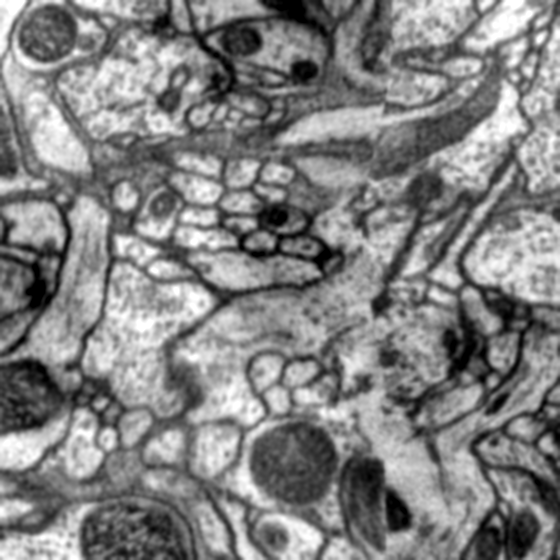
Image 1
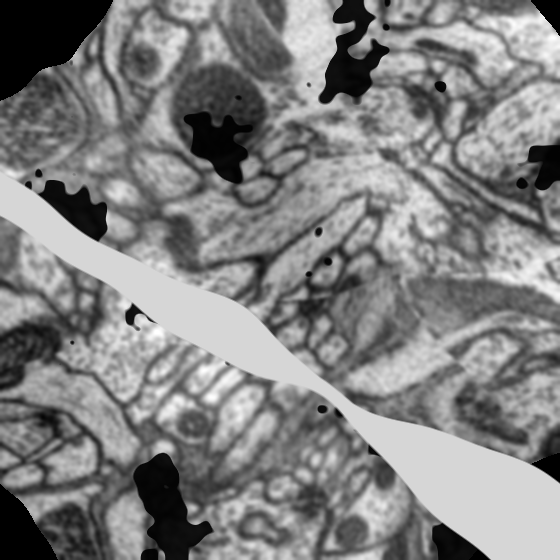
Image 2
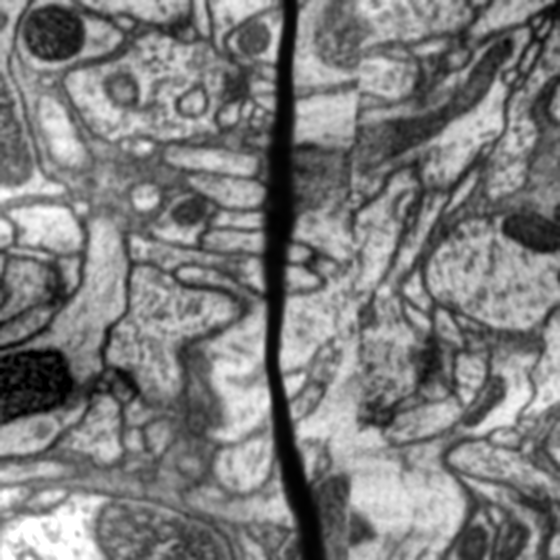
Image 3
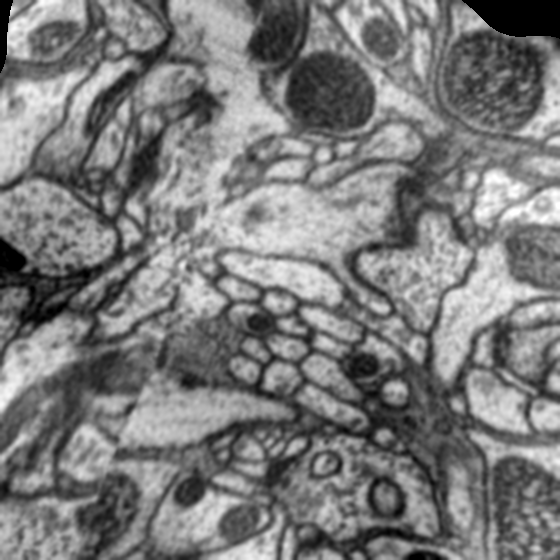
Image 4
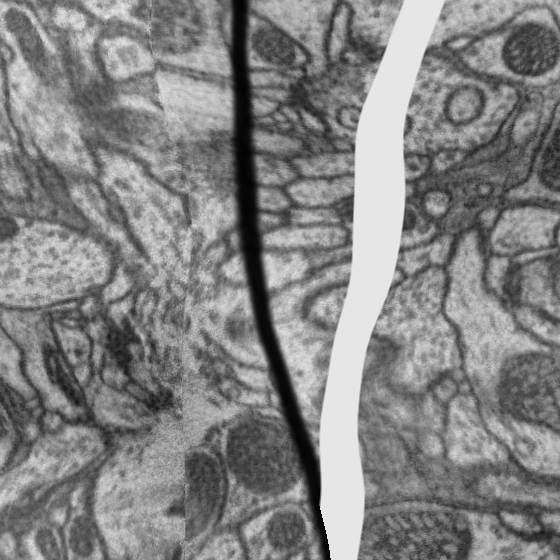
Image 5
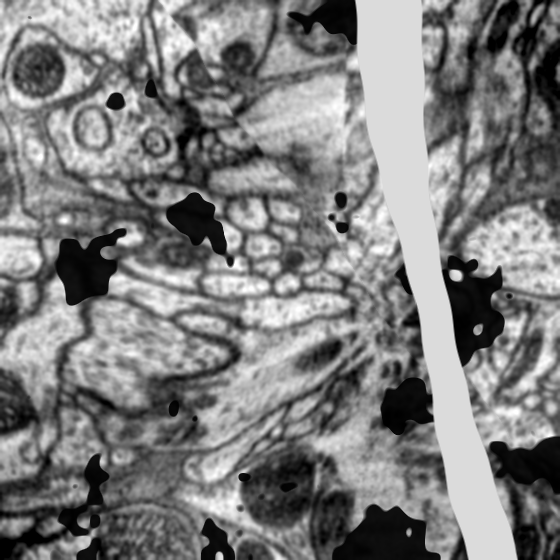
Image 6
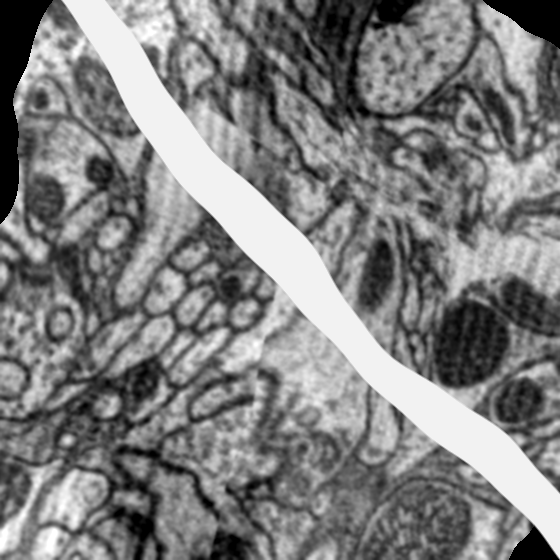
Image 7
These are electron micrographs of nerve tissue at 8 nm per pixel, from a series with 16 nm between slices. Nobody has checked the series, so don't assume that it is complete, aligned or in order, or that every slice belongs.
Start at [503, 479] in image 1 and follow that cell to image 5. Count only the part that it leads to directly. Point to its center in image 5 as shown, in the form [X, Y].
[40, 547]

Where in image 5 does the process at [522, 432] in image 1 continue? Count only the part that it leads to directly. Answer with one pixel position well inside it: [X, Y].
[48, 420]

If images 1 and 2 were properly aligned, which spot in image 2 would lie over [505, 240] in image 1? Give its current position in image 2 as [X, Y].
[494, 161]

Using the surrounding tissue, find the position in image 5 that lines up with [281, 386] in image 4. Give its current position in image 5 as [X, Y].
[268, 163]

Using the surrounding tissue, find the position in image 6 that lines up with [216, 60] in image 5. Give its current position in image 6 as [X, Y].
[282, 59]

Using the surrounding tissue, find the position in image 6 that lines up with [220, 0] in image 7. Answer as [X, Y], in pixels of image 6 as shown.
[484, 31]

